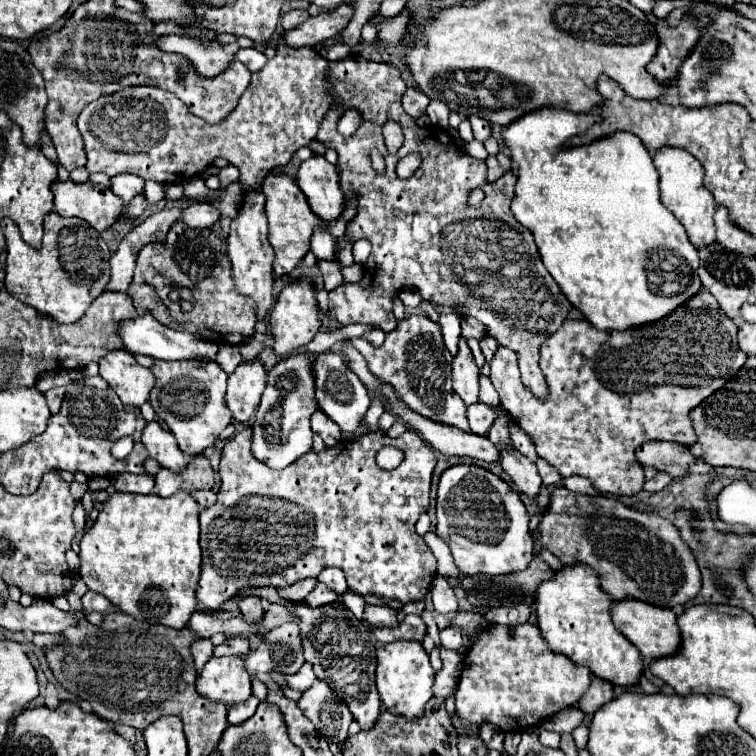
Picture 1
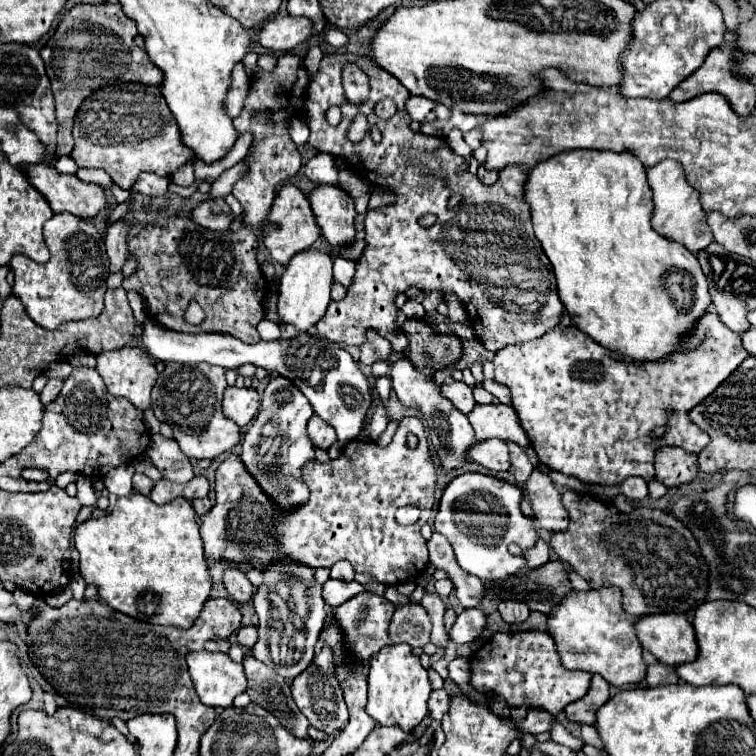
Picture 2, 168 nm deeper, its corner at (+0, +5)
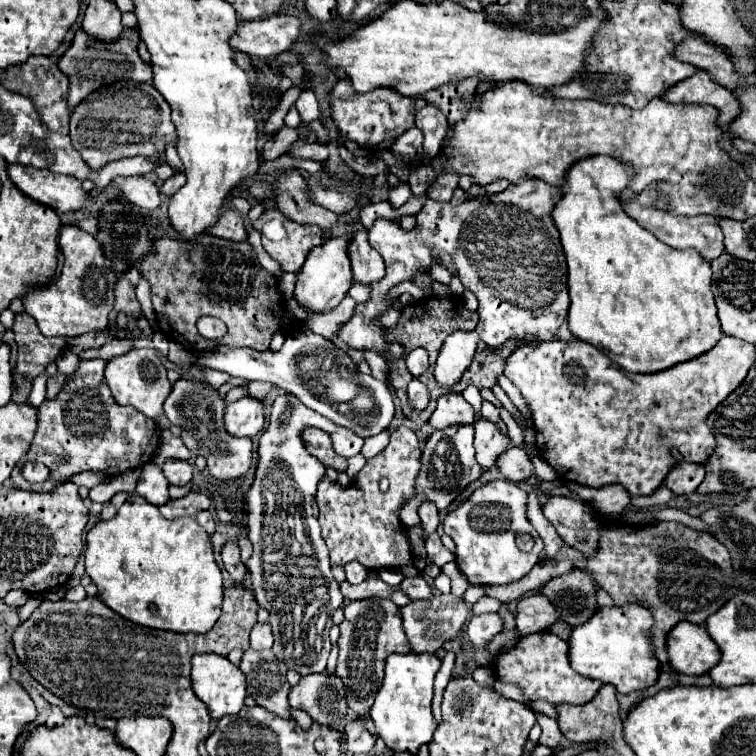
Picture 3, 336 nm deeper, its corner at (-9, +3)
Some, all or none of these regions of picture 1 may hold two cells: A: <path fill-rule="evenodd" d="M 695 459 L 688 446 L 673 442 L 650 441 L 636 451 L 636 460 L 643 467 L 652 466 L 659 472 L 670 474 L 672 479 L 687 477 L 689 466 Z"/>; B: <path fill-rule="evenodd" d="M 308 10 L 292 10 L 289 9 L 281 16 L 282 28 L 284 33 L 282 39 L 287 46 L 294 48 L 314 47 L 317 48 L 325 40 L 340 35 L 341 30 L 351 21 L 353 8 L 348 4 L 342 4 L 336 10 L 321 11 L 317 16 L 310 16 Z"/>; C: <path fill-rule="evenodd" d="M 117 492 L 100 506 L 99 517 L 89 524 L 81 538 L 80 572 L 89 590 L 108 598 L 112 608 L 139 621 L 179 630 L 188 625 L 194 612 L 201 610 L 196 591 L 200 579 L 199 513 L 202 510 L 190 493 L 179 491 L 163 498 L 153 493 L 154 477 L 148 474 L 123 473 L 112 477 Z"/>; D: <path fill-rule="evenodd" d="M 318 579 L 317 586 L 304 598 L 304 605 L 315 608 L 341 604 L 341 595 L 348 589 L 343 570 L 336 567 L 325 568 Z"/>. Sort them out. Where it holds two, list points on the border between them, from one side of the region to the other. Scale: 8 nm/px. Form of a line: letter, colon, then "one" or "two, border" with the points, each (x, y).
A: one
B: two, border (310, 17), (307, 17), (295, 27), (284, 31)
C: two, border (117, 491), (143, 494), (152, 493)
D: two, border (319, 583), (321, 582), (333, 589), (340, 596)

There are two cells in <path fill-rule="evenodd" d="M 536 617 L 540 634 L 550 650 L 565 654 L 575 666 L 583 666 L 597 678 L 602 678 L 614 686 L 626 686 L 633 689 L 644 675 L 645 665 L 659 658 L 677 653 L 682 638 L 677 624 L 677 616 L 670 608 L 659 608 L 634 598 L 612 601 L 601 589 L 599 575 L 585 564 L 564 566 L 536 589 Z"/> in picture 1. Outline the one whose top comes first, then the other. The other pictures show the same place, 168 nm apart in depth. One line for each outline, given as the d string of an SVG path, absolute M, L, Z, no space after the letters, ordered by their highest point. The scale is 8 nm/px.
M585 564L564 566L536 589L536 617L540 634L550 650L565 654L575 666L583 666L614 686L633 689L644 675L639 649L619 632L611 617L613 601L601 589L599 575Z
M634 598L613 601L611 617L615 627L622 632L633 645L639 649L645 665L659 658L668 657L677 653L682 638L677 624L677 616L670 608L659 608Z

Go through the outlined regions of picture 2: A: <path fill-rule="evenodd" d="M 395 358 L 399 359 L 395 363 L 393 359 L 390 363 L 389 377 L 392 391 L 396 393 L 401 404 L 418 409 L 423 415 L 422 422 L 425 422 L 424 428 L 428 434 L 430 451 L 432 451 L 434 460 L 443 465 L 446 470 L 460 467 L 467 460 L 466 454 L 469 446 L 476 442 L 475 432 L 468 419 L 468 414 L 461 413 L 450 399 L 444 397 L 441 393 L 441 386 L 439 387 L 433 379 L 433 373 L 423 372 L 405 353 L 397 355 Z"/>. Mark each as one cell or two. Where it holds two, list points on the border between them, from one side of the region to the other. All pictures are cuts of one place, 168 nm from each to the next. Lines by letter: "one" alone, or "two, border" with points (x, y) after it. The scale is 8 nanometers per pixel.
A: one

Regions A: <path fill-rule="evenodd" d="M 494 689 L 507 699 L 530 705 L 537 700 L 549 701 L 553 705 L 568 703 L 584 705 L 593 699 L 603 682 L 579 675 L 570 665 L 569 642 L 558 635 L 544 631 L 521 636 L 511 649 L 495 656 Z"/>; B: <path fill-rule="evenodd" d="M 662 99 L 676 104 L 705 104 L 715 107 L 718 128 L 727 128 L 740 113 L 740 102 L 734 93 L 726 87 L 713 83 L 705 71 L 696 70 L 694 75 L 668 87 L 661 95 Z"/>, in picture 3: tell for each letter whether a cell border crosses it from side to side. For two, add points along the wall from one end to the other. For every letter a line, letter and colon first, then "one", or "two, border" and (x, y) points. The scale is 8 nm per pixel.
A: two, border (495, 678), (497, 677), (504, 682), (515, 684), (531, 701)
B: one

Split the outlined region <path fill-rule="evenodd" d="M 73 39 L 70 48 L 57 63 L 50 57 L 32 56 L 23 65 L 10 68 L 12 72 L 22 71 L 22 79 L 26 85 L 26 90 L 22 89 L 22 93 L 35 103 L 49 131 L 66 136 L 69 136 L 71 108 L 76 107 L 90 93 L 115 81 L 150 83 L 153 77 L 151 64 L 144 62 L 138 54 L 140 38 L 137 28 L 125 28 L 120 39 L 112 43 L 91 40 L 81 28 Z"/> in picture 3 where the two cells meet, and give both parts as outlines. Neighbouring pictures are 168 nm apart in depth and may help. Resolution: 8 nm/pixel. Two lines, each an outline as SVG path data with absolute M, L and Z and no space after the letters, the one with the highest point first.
M125 28L120 39L105 43L91 40L84 34L83 29L79 29L73 38L70 48L63 57L60 58L58 68L61 69L69 79L69 108L76 107L81 100L88 97L90 93L97 91L100 87L112 84L115 81L129 80L137 82L151 82L153 71L151 64L144 62L138 54L139 31L137 28Z
M32 56L32 58L28 58L28 62L13 66L10 71L22 71L22 79L24 79L24 85L26 85L26 90L22 89L22 93L35 103L39 115L46 123L49 131L69 136L69 119L71 115L71 108L68 106L69 79L58 68L58 63L50 57Z

